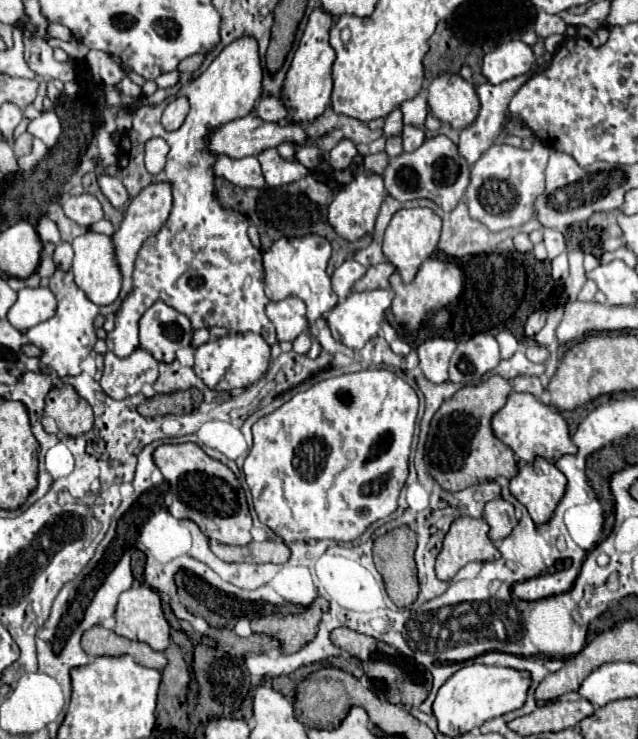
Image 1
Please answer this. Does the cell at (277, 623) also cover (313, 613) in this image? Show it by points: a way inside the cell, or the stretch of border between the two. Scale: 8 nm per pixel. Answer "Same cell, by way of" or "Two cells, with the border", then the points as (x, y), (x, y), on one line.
Same cell, by way of (295, 620)

